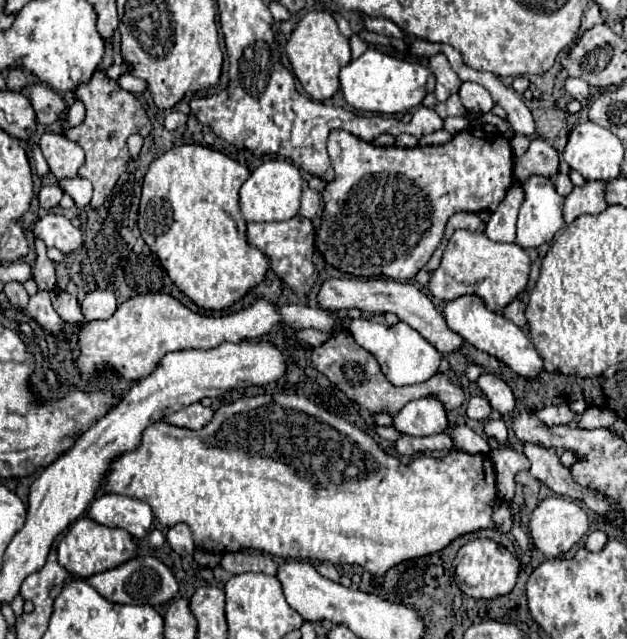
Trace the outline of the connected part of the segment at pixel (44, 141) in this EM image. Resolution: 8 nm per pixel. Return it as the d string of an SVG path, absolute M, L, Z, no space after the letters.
M45 131L39 139L41 151L47 159L51 173L57 179L73 179L77 177L79 167L85 163L83 149L65 137L65 133Z

